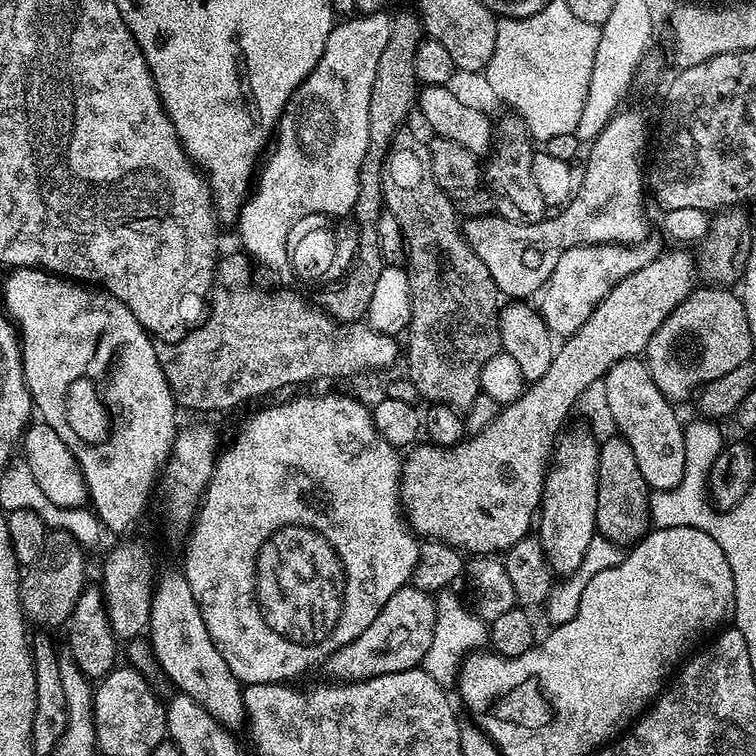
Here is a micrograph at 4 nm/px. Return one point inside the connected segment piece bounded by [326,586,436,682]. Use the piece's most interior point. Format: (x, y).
(397, 640)

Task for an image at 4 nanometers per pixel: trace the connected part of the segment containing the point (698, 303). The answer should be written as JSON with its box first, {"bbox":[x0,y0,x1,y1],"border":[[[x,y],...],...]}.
{"bbox":[646,286,754,401],"border":[[[728,286],[697,287],[691,295],[677,306],[658,326],[654,338],[650,338],[646,349],[646,363],[650,374],[654,378],[654,386],[662,390],[662,394],[670,401],[688,400],[697,395],[700,389],[705,388],[714,378],[722,378],[722,374],[730,374],[738,366],[749,363],[753,359],[752,348],[754,342],[750,338],[750,322],[746,318],[744,301],[736,296]]]}

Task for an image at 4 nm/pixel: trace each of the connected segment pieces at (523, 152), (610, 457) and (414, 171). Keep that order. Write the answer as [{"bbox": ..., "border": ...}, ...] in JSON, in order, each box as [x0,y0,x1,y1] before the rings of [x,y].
[{"bbox":[484,114,546,224],"border":[[[514,114],[507,115],[497,121],[497,138],[484,168],[484,178],[496,199],[496,212],[499,215],[519,224],[536,224],[546,216],[546,205],[533,174],[533,158],[536,152],[523,120]]]},{"bbox":[596,434,650,546],"border":[[[612,434],[608,441],[600,444],[598,458],[598,514],[596,530],[599,535],[621,546],[636,544],[650,531],[648,497],[650,489],[642,470],[638,470],[638,458],[624,437]]]},{"bbox":[382,131,502,410],"border":[[[397,131],[387,154],[384,155],[382,194],[385,209],[394,214],[394,218],[398,218],[398,226],[404,235],[410,288],[410,318],[406,329],[406,376],[425,401],[445,404],[447,408],[467,410],[474,398],[481,395],[482,366],[486,366],[486,362],[490,362],[490,358],[494,358],[494,354],[502,350],[496,283],[494,278],[490,278],[486,262],[482,262],[482,258],[474,254],[474,250],[464,239],[462,220],[453,197],[440,188],[434,178],[429,145],[423,144],[414,133],[404,131]]]}]

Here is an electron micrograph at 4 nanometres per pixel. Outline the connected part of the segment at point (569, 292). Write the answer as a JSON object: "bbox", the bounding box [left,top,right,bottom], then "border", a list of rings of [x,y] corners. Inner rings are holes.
{"bbox":[538,243,654,338],"border":[[[647,243],[635,246],[626,244],[575,244],[570,250],[558,258],[558,266],[554,266],[554,274],[550,274],[543,289],[544,301],[538,304],[538,311],[544,317],[546,326],[553,337],[567,338],[573,336],[594,314],[594,310],[606,298],[606,294],[622,278],[634,274],[642,266],[654,259],[654,252],[648,249]]]}

